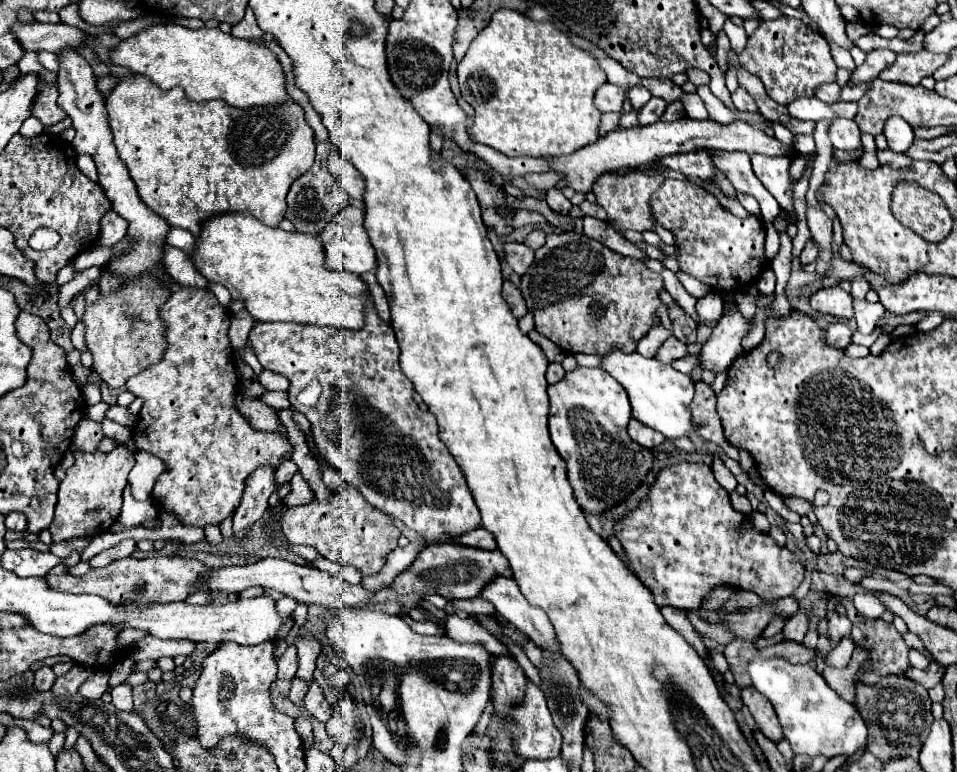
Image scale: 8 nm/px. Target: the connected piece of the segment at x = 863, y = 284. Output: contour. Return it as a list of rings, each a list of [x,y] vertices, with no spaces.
[[[854,276],[850,284],[852,284],[852,292],[850,292],[850,294],[852,294],[854,298],[860,298],[860,300],[862,300],[862,298],[866,296],[866,292],[870,290],[868,280],[866,280],[866,278],[862,278],[862,276]]]

